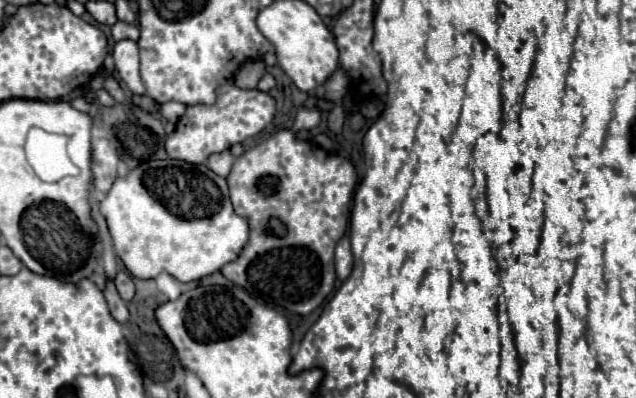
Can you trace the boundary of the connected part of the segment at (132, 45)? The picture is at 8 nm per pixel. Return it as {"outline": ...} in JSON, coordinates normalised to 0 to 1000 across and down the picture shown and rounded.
{"outline":[[[193,98],[184,103],[178,118],[178,148],[181,148],[181,173],[187,183],[187,193],[197,204],[197,214],[215,234],[225,239],[228,234],[228,209],[222,198],[222,178],[219,178],[219,123],[215,108],[206,98]]]}

